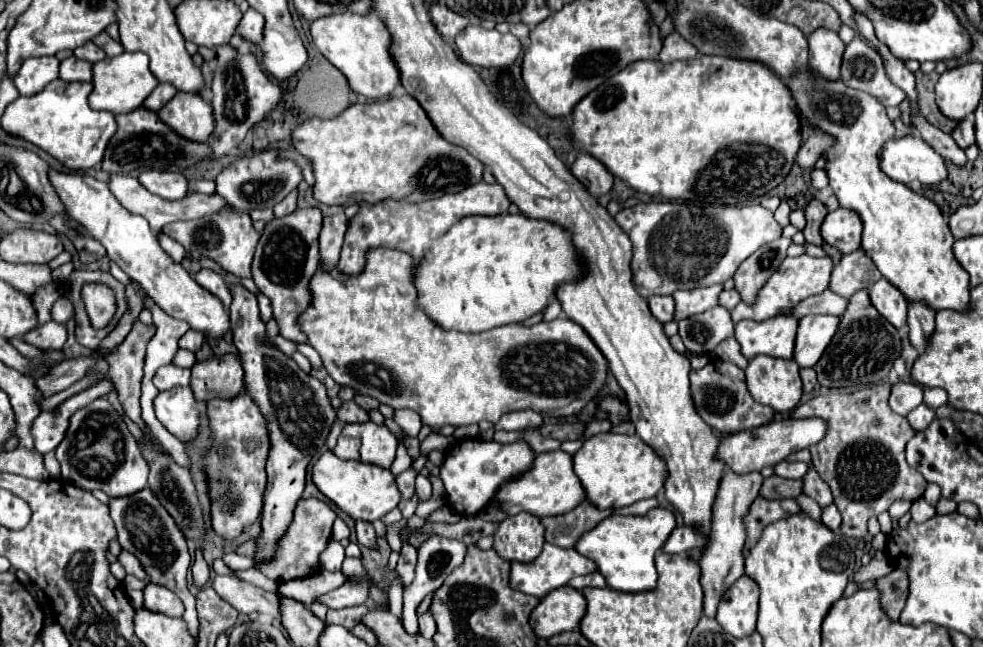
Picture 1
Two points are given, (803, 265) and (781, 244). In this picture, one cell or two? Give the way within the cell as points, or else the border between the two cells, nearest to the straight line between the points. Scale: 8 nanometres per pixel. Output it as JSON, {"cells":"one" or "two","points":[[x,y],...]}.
{"cells":"two","points":[[741,302],[746,303],[750,306],[753,306],[756,303],[758,292],[767,284],[767,281],[779,270],[779,265],[781,265],[785,257]]}

